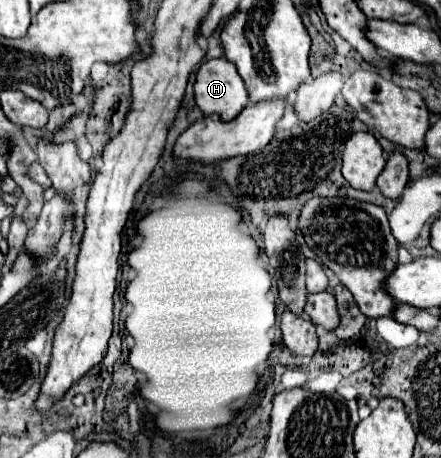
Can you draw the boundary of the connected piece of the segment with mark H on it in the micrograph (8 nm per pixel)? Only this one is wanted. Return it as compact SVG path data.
M228 59L204 61L196 73L194 99L204 115L218 113L222 119L234 119L248 105L248 91L234 63Z

